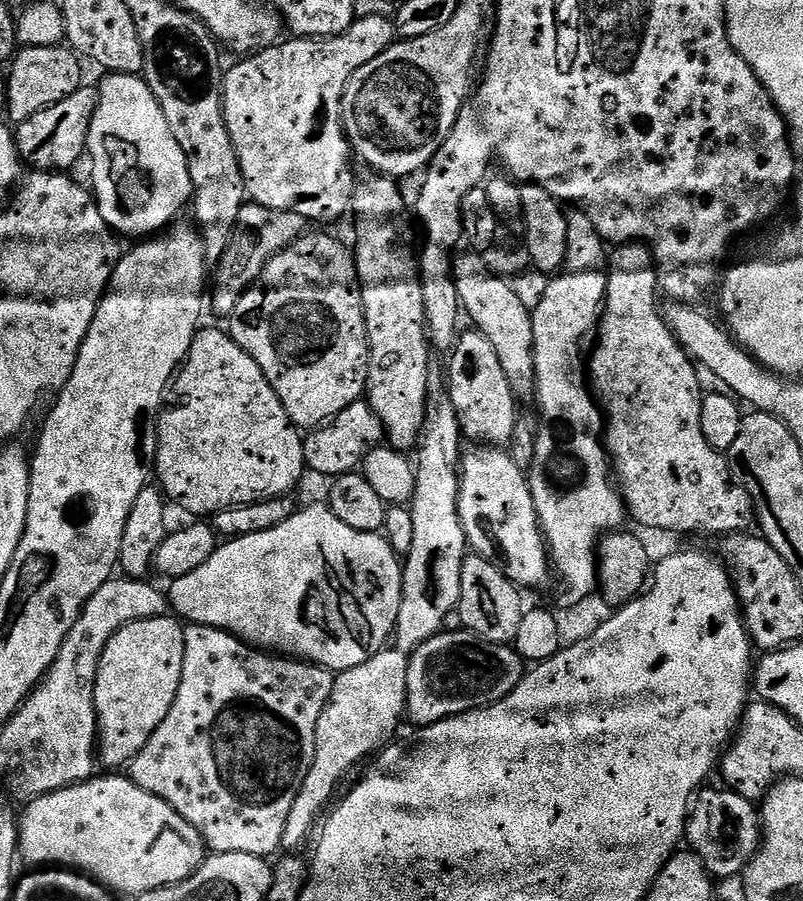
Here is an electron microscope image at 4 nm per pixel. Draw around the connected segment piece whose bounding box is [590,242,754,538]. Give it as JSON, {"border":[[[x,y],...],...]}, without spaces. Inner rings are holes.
{"border":[[[639,242],[621,244],[611,253],[610,268],[592,360],[590,356],[590,384],[606,417],[606,451],[627,515],[642,527],[657,528],[660,532],[705,532],[723,538],[751,529],[748,527],[754,524],[752,499],[745,488],[734,486],[725,453],[714,451],[702,434],[702,393],[696,366],[660,317],[651,248]]]}

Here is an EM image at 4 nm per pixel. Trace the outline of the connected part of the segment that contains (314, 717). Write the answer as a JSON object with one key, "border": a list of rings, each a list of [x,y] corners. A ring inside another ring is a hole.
{"border":[[[189,623],[184,641],[186,658],[174,706],[162,718],[162,726],[150,734],[150,742],[133,758],[130,779],[162,798],[194,826],[213,853],[271,857],[271,852],[281,851],[284,832],[289,831],[290,810],[314,762],[318,718],[332,693],[333,673],[295,658],[265,654],[237,636],[205,624]]]}

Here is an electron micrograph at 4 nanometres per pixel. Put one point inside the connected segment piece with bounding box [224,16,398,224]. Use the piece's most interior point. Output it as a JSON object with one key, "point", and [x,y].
{"point":[282,104]}

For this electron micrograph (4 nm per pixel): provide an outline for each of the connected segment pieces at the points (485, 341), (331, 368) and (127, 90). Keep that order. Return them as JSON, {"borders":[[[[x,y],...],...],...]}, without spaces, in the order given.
{"borders":[[[[475,330],[461,331],[450,355],[446,387],[458,414],[463,439],[473,440],[471,443],[476,446],[507,445],[518,423],[518,398],[510,390],[510,382],[506,382],[506,370],[502,370],[502,362],[498,362],[498,354],[494,346],[490,346],[490,338]]],[[[305,234],[269,258],[260,277],[248,287],[246,294],[242,294],[238,306],[234,306],[231,316],[227,317],[226,324],[228,324],[226,325],[227,331],[234,338],[234,342],[238,342],[238,346],[242,346],[242,350],[246,350],[246,354],[250,354],[250,358],[254,358],[254,362],[258,362],[262,374],[266,374],[266,382],[270,382],[274,394],[278,394],[286,414],[292,419],[292,423],[297,429],[318,428],[335,418],[342,410],[346,410],[346,406],[350,406],[365,395],[368,386],[368,335],[364,325],[360,281],[356,279],[356,258],[349,245],[347,248],[346,245],[339,244],[334,237]]],[[[108,74],[103,78],[105,80],[98,84],[100,101],[90,122],[86,149],[87,159],[92,159],[90,188],[102,218],[113,233],[121,237],[152,238],[163,233],[179,217],[176,215],[189,207],[192,183],[186,154],[182,154],[182,146],[178,146],[178,138],[174,138],[170,122],[166,122],[166,114],[162,114],[162,106],[158,106],[158,98],[154,98],[146,81],[126,74]]]]}

